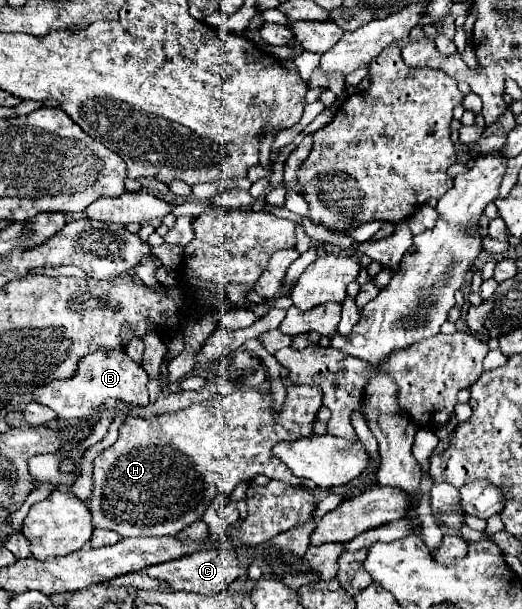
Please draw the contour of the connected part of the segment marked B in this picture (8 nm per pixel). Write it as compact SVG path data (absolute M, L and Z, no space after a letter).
M110 349L110 351L94 351L78 361L78 371L70 379L56 379L46 385L34 389L34 401L50 407L56 411L58 419L72 421L72 419L86 419L98 413L98 407L104 405L108 399L130 401L130 403L148 403L148 373L142 369L140 363L132 361L124 349Z

